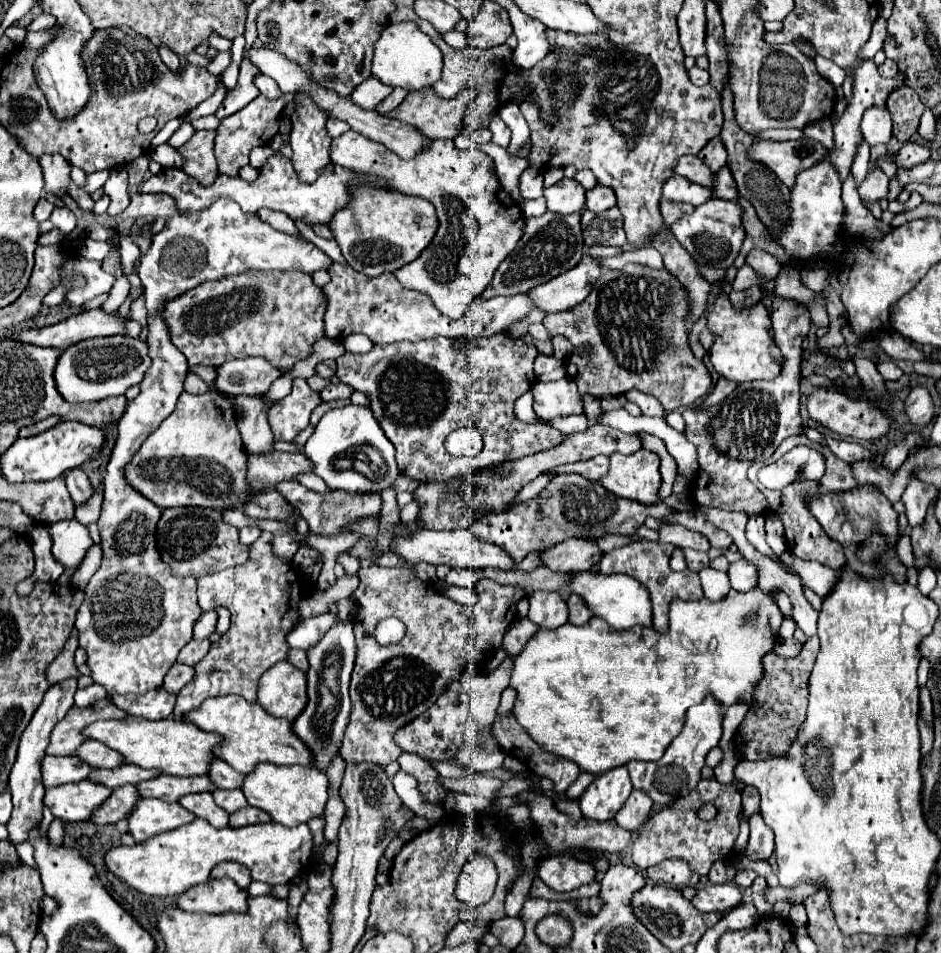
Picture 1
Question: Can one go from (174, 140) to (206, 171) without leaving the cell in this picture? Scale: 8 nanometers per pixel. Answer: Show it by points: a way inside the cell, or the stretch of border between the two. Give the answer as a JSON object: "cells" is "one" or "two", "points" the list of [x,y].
{"cells":"two","points":[[178,149],[179,147],[185,145],[185,143],[188,143],[189,139],[192,139],[192,136],[195,134],[196,130]]}

